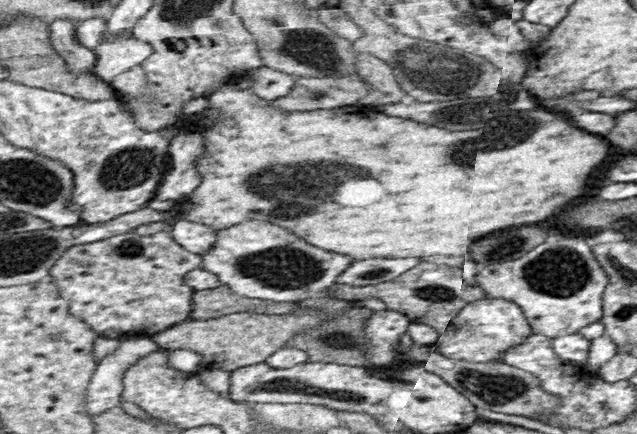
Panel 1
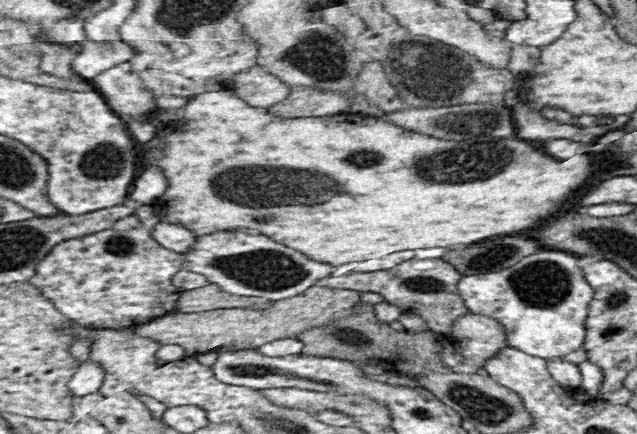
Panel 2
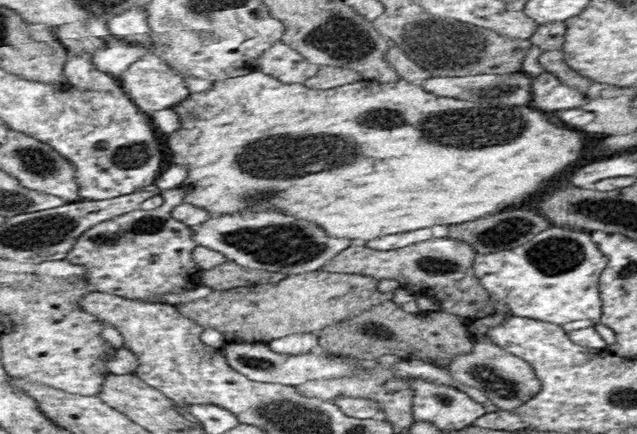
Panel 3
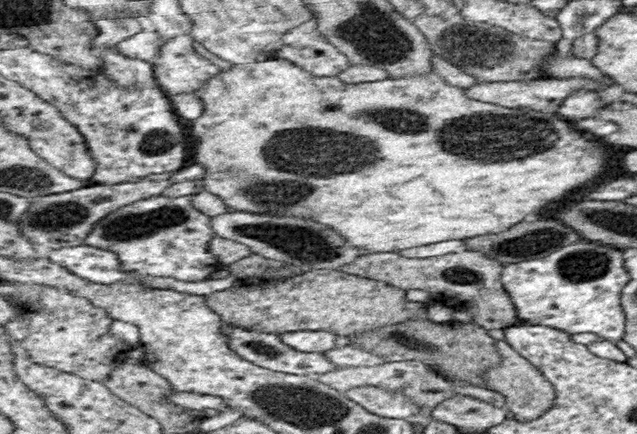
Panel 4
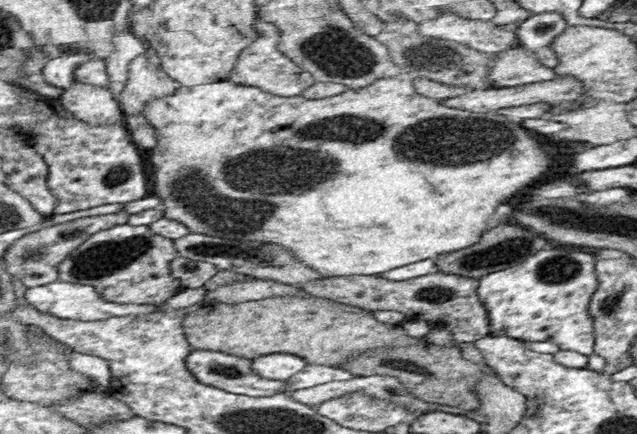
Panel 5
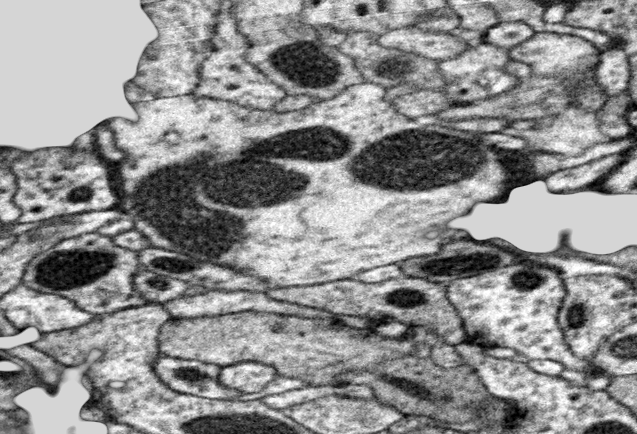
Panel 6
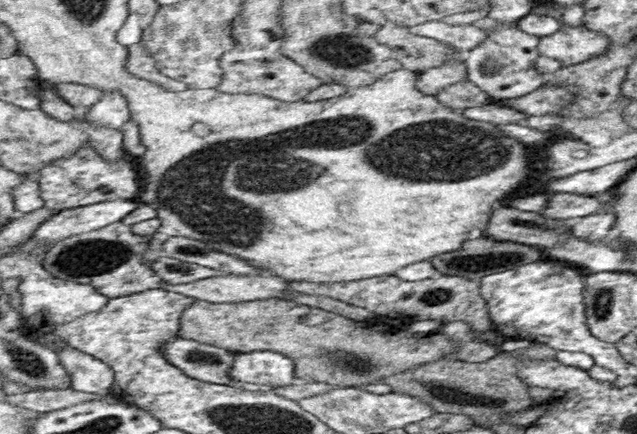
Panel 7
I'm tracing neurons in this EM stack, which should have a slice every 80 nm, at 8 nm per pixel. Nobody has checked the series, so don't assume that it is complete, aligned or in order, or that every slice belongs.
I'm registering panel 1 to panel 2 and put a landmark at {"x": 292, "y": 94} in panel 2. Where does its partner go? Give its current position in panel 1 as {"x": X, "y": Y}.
{"x": 300, "y": 87}

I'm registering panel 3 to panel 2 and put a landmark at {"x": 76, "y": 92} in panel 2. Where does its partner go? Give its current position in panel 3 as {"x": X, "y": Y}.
{"x": 103, "y": 87}

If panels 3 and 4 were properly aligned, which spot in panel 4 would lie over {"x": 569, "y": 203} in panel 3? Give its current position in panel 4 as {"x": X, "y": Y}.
{"x": 603, "y": 216}

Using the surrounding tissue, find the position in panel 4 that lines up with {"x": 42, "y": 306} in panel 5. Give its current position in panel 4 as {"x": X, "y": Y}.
{"x": 71, "y": 269}

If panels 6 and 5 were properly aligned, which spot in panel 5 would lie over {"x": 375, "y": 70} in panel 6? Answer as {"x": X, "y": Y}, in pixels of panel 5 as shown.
{"x": 410, "y": 60}

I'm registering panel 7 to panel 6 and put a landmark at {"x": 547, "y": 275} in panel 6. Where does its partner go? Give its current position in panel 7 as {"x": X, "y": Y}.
{"x": 573, "y": 270}

